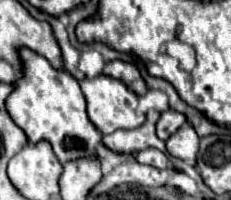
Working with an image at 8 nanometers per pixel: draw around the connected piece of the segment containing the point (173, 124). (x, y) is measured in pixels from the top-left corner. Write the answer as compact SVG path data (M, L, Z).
M167 110L161 114L159 122L157 122L157 136L161 140L167 140L171 134L175 134L183 124L187 122L185 114L181 112L175 112L175 110Z

